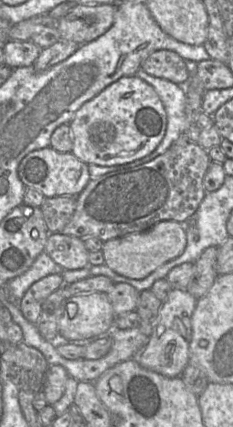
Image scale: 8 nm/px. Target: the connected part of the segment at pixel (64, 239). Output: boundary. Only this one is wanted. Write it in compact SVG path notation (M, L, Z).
M50 233L44 251L66 270L82 269L89 264L89 250L82 238Z

